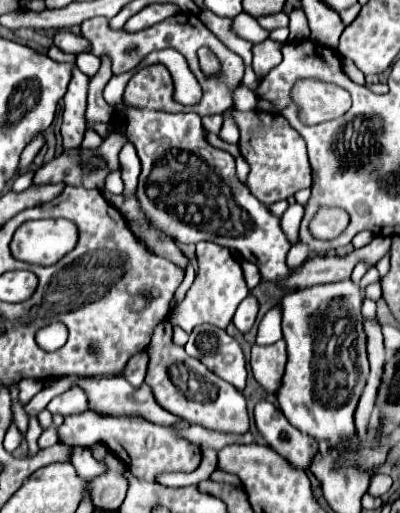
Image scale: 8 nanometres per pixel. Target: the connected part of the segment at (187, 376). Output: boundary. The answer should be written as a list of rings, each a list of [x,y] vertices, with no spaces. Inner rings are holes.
[[[165,320],[153,332],[151,344],[147,346],[149,368],[145,382],[155,392],[155,400],[167,408],[171,414],[185,418],[189,424],[201,424],[211,430],[243,434],[249,430],[249,414],[245,406],[245,396],[223,378],[215,376],[201,360],[187,356],[187,352],[173,344],[171,322]]]

